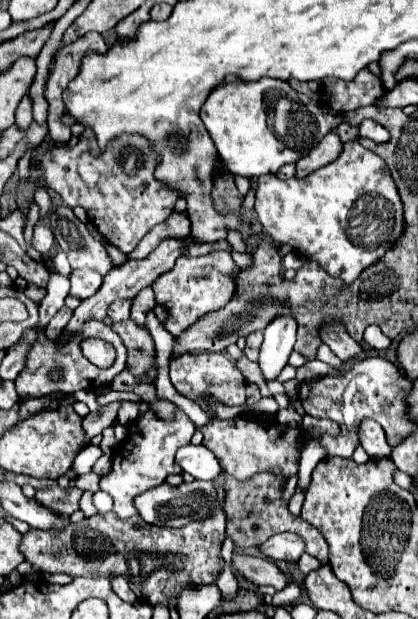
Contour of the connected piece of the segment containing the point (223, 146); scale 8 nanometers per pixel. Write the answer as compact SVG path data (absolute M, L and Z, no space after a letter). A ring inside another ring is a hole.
M228 75L208 95L200 117L230 173L260 177L278 173L282 165L302 159L316 143L320 143L324 135L342 123L344 115L326 105L314 103L310 97L294 91L282 79L264 77L260 81L242 81ZM278 109L286 109L284 115L278 117Z

